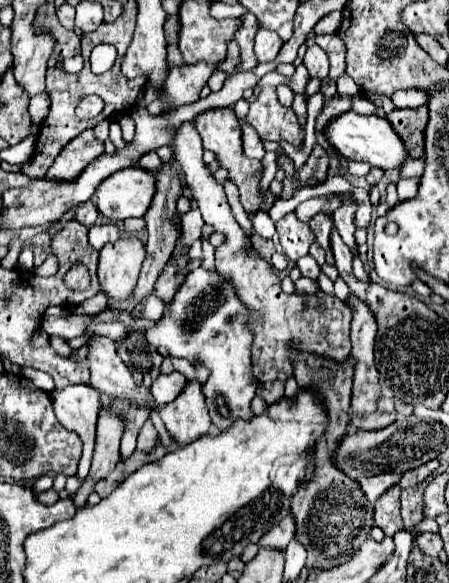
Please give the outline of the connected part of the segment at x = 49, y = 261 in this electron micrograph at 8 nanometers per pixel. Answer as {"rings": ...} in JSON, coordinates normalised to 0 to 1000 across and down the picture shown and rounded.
{"rings":[[[109,436],[94,455],[76,460],[73,468],[91,475],[120,472],[129,463],[129,448],[118,436]]]}

